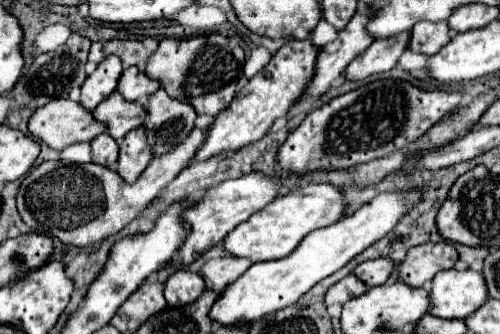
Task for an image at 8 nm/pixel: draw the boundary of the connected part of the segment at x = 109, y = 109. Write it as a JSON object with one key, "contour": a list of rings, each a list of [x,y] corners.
{"contour":[[[115,90],[113,94],[109,94],[95,110],[93,116],[99,118],[99,122],[105,122],[109,128],[109,134],[121,142],[123,136],[133,130],[143,126],[145,118],[147,118],[147,110],[143,104],[139,102],[129,102],[125,100],[119,90]]]}

